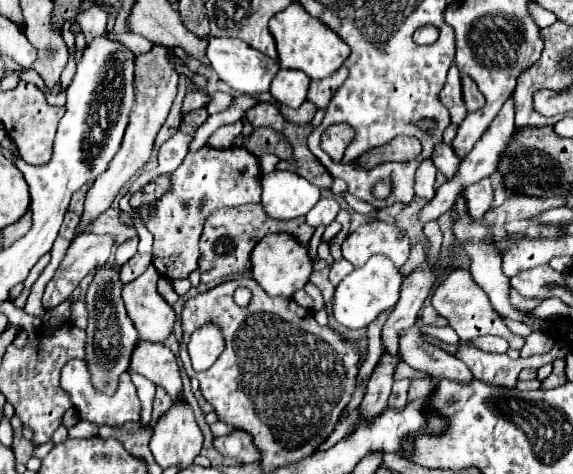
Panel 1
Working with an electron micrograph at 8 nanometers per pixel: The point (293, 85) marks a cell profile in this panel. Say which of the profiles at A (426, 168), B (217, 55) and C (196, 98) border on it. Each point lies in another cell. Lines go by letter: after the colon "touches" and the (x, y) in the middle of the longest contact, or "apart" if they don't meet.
A: apart
B: touches (272, 79)
C: apart

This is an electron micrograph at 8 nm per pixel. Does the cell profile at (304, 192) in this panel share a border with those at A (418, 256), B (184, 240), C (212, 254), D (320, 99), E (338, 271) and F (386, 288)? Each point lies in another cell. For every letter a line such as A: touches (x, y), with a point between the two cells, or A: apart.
A: apart
B: touches (261, 188)
C: touches (278, 219)
D: apart
E: apart
F: apart

